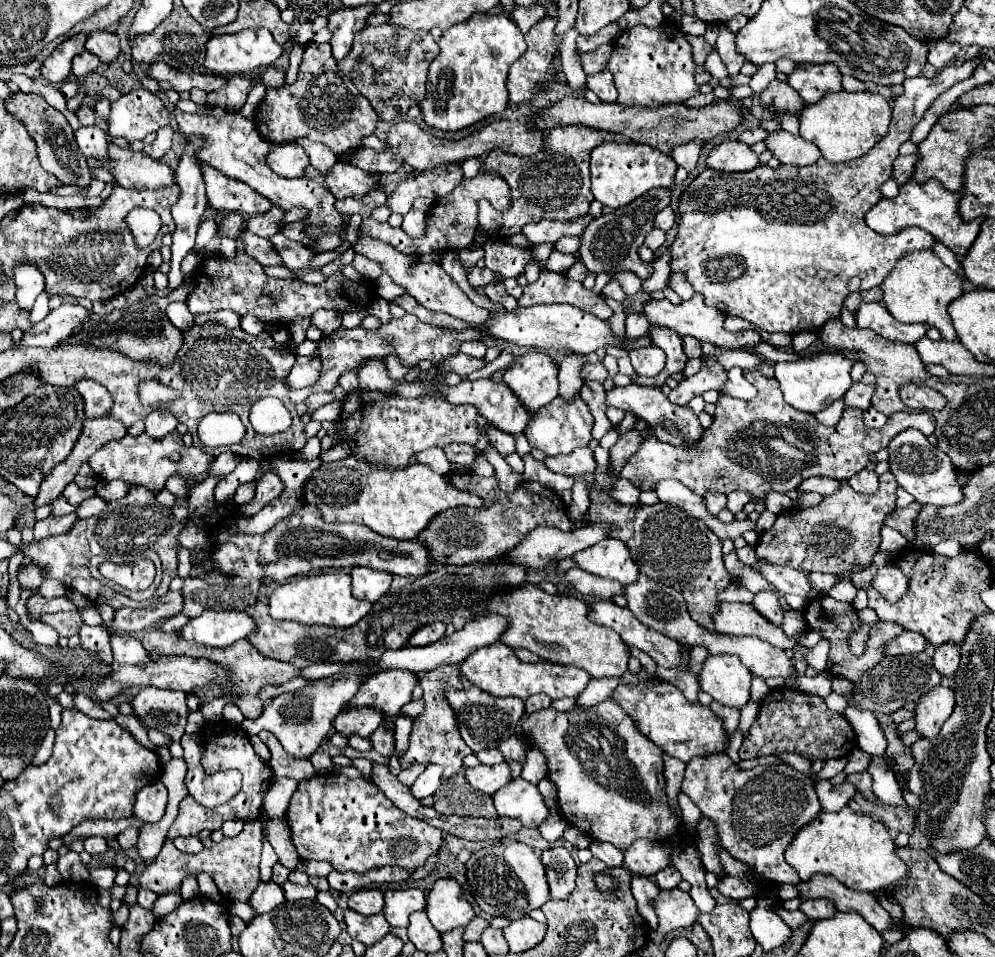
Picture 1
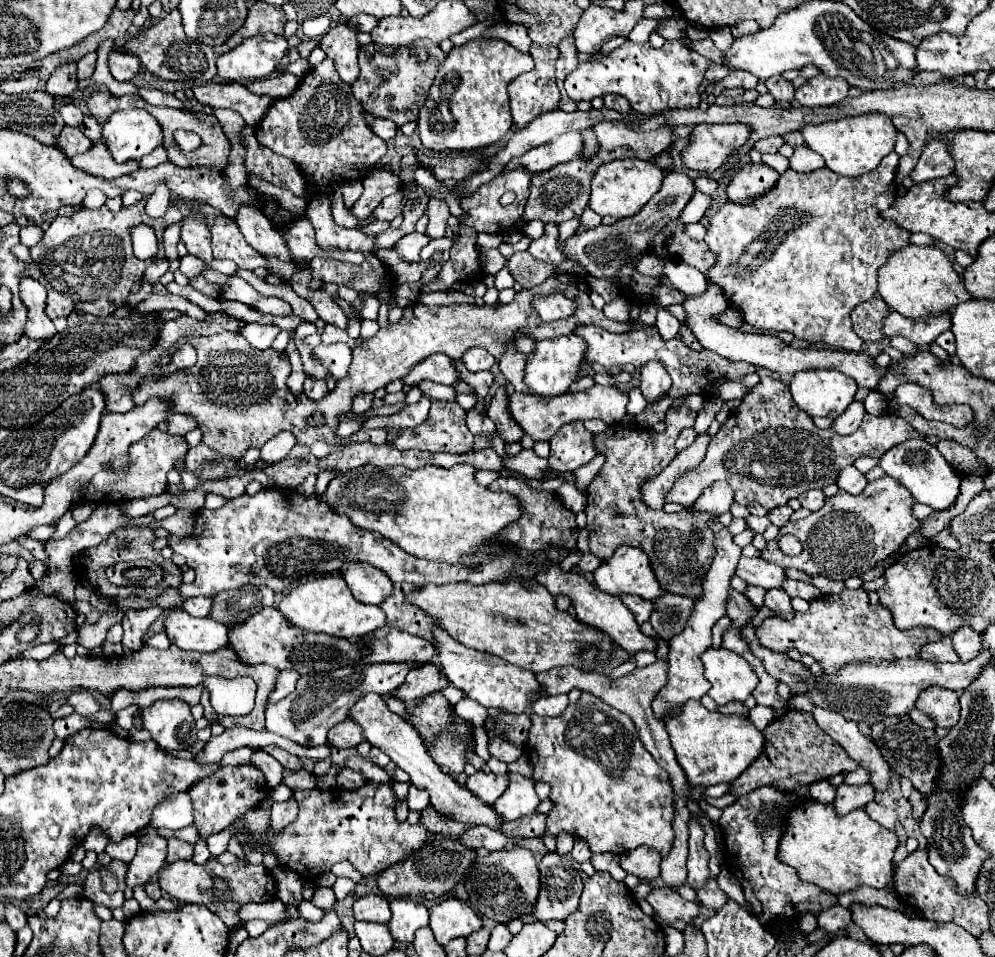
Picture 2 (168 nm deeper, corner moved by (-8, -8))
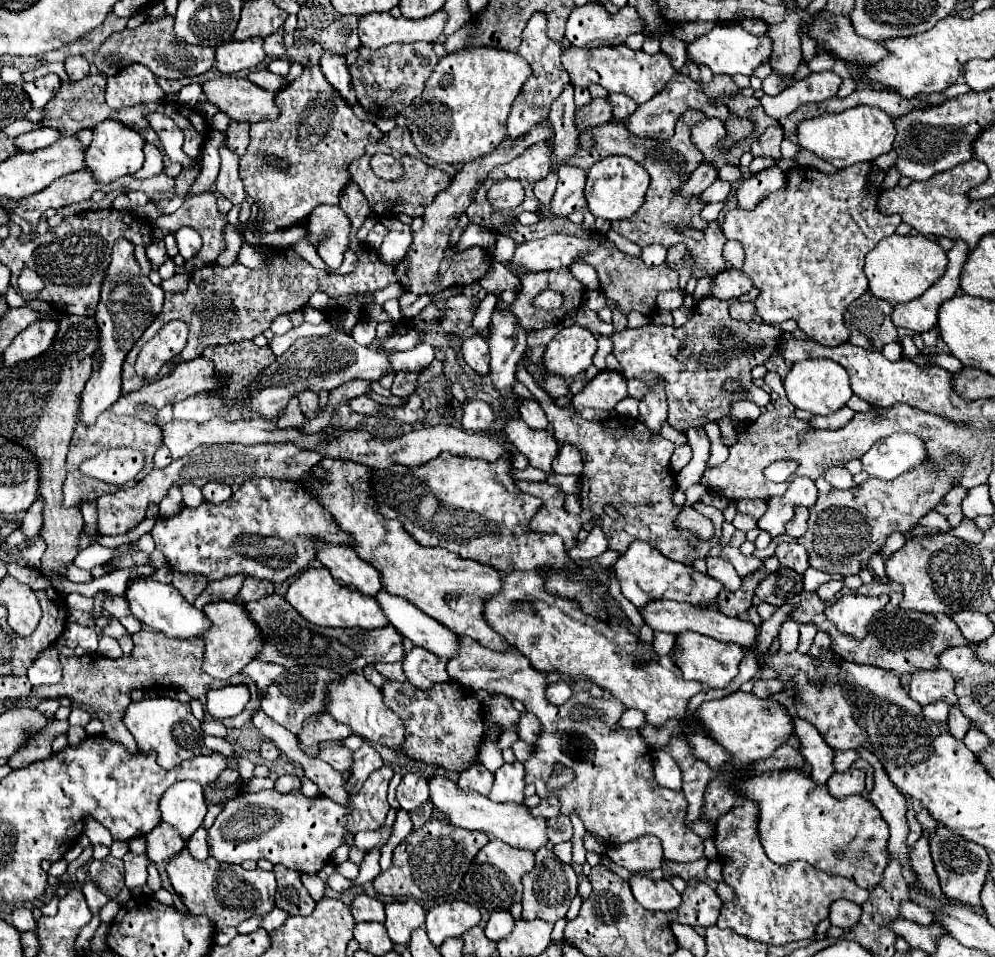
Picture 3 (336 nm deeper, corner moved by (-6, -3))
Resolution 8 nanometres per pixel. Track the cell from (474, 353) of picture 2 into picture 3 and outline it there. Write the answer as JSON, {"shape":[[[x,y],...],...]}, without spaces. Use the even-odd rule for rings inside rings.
{"shape":[[[472,337],[468,339],[462,349],[460,349],[464,361],[478,373],[478,375],[486,375],[490,369],[490,351],[486,347],[486,339],[482,337]]]}

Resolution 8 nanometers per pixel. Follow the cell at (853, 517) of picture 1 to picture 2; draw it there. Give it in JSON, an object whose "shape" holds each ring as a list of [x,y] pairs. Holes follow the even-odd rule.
{"shape":[[[884,476],[880,480],[874,480],[868,484],[868,488],[858,494],[858,496],[852,496],[852,494],[846,494],[846,492],[838,492],[836,496],[832,498],[826,498],[826,504],[818,510],[818,512],[812,512],[808,518],[804,520],[798,520],[798,522],[788,522],[786,526],[780,528],[780,536],[784,534],[794,534],[800,544],[804,546],[802,554],[798,556],[786,556],[782,554],[782,550],[778,548],[778,538],[770,540],[766,544],[766,548],[762,550],[762,558],[782,566],[782,568],[798,568],[806,574],[822,574],[830,580],[846,580],[846,578],[852,578],[852,576],[860,576],[864,572],[868,572],[870,568],[874,568],[880,560],[886,560],[892,552],[896,552],[904,540],[920,528],[920,520],[916,520],[912,516],[912,506],[914,506],[914,496],[902,486],[902,484],[896,484],[896,480],[892,480],[890,476]]]}

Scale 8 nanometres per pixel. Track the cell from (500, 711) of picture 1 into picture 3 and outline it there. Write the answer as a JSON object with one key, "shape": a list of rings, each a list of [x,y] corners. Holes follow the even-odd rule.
{"shape":[[[524,713],[524,715],[520,717],[520,723],[518,723],[518,737],[520,737],[522,741],[534,745],[538,733],[540,733],[540,725],[538,725],[536,715],[532,715],[532,713]]]}

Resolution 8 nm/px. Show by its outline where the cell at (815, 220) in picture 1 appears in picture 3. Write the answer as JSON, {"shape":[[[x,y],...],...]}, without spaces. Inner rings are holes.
{"shape":[[[872,161],[856,163],[832,175],[810,167],[798,167],[786,173],[786,185],[782,191],[768,195],[754,209],[736,207],[726,211],[722,233],[726,239],[734,239],[744,247],[744,265],[740,271],[746,271],[754,287],[760,291],[754,305],[756,315],[764,323],[794,319],[810,339],[826,347],[838,347],[848,341],[850,329],[844,325],[844,311],[868,289],[864,257],[878,245],[880,239],[894,235],[896,227],[902,223],[900,215],[886,217],[876,209],[878,197],[870,191],[870,171]]]}

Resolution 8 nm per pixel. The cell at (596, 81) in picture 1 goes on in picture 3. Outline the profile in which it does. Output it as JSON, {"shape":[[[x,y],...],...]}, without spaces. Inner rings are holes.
{"shape":[[[608,95],[608,99],[610,99],[610,103],[612,103],[612,113],[614,113],[616,119],[626,119],[626,115],[634,113],[636,107],[638,107],[638,105],[636,105],[630,97],[626,97],[626,95]]]}

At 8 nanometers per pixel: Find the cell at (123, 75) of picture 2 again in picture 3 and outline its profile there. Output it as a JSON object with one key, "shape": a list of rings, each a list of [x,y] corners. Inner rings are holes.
{"shape":[[[130,65],[122,69],[118,75],[108,77],[106,85],[106,103],[112,109],[130,107],[136,103],[150,103],[150,101],[162,101],[164,91],[156,85],[154,73],[148,71],[148,67]]]}

